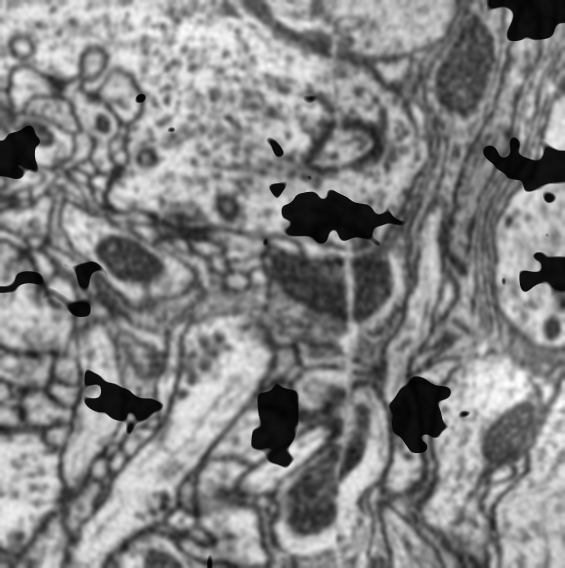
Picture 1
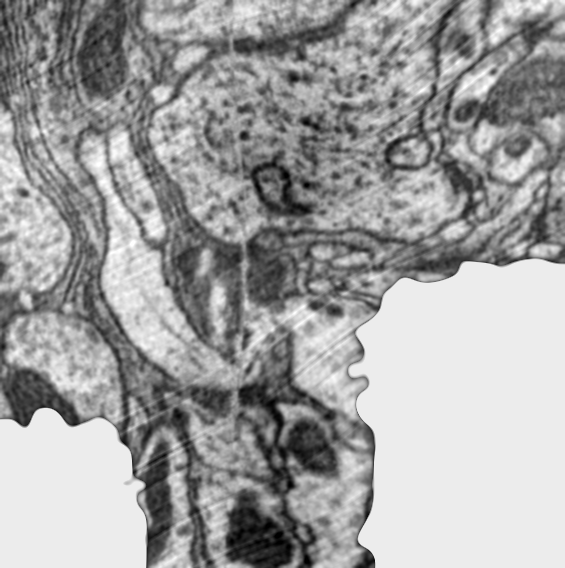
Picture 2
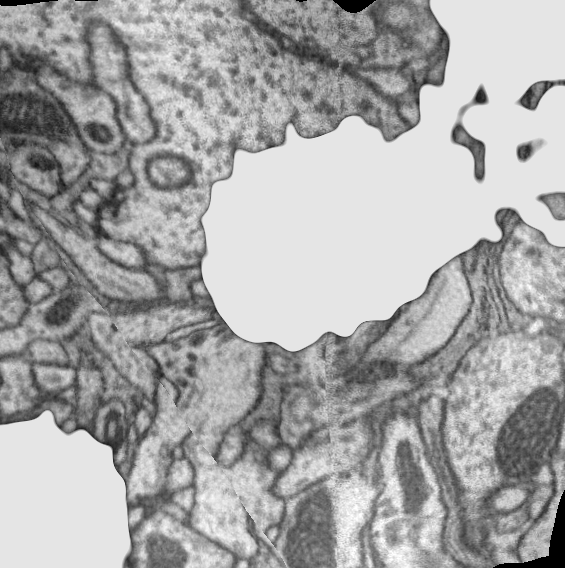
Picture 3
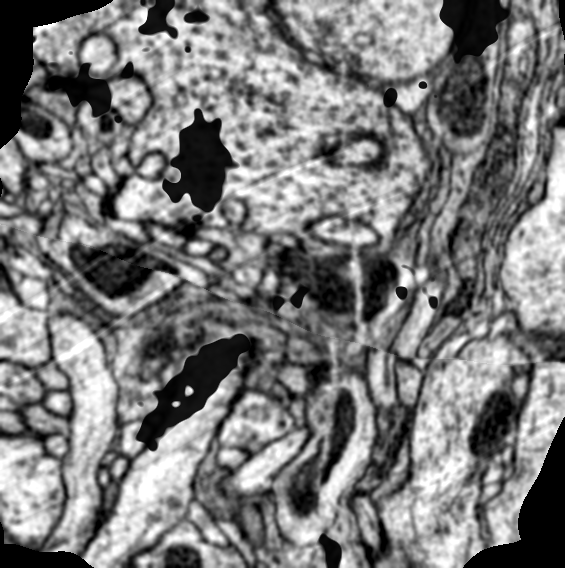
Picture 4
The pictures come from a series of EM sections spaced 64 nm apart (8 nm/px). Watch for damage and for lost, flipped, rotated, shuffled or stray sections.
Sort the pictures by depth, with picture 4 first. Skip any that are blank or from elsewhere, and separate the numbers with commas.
4, 1, 3, 2

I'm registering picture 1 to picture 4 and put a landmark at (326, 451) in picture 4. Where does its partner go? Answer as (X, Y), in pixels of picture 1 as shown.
(343, 452)

